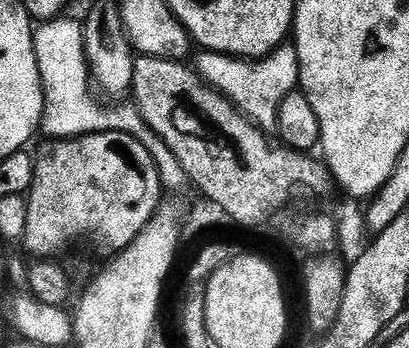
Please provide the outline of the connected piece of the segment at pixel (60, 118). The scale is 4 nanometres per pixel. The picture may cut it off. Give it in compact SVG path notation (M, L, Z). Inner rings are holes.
M58 17L45 22L34 30L33 48L37 54L37 64L41 74L41 87L45 90L45 112L41 114L41 127L54 140L72 139L78 135L93 135L97 131L114 130L113 115L109 111L101 111L101 107L89 96L91 72L89 59L85 56L85 33L80 22Z

